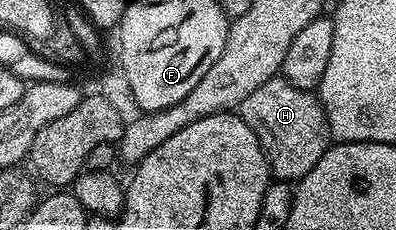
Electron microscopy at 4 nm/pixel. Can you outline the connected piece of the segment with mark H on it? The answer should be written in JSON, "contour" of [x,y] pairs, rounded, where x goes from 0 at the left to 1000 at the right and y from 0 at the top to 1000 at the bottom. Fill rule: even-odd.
{"contour":[[[710,335],[679,343],[657,370],[657,387],[626,404],[606,496],[636,578],[646,578],[694,783],[750,787],[768,774],[798,700],[808,700],[828,635],[828,539],[811,443],[785,400],[740,378]]]}

